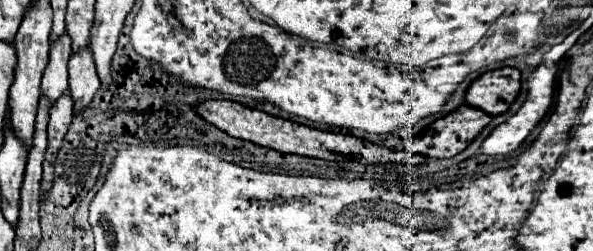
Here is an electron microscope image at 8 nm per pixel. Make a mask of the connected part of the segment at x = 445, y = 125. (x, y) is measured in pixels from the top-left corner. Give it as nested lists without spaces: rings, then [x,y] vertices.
[[[460,105],[456,111],[436,119],[424,133],[414,139],[404,139],[404,147],[424,157],[454,157],[490,123],[490,115],[470,105]]]

